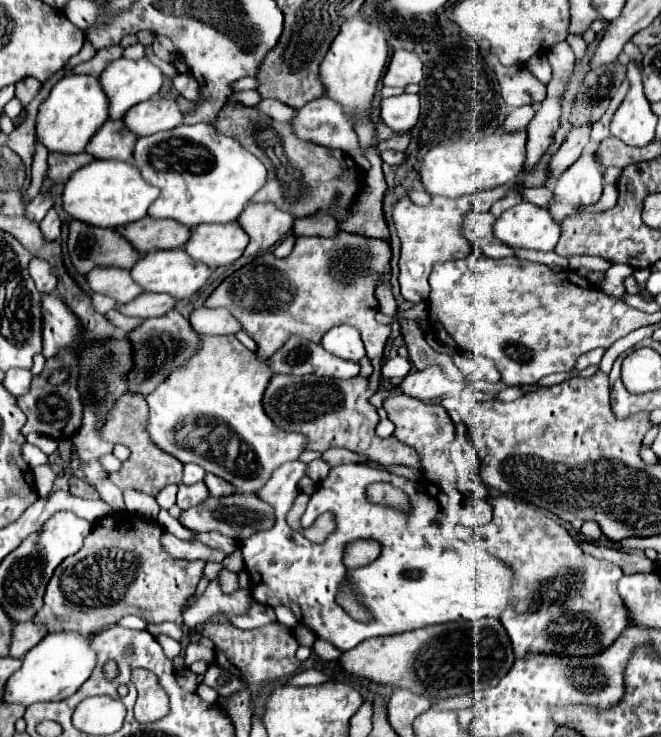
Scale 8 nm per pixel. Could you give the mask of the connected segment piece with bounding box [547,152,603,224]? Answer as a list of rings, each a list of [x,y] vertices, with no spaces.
[[[585,152],[569,170],[565,170],[553,188],[553,200],[549,202],[549,212],[557,224],[567,216],[579,214],[585,206],[599,200],[603,192],[603,170],[597,166],[593,152]]]

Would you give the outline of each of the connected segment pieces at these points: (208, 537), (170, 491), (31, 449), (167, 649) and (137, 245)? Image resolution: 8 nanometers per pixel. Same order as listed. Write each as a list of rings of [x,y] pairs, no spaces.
[[[205,532],[205,534],[201,534],[199,540],[205,542],[207,546],[211,546],[211,548],[223,550],[225,554],[231,554],[231,552],[237,548],[237,546],[235,546],[235,540],[223,536],[223,534],[217,534],[217,532]]]
[[[165,486],[159,496],[157,496],[157,504],[165,510],[169,510],[175,504],[175,494],[177,494],[177,486]]]
[[[25,444],[25,446],[21,448],[21,454],[23,454],[23,460],[25,460],[31,468],[35,468],[35,466],[39,466],[39,464],[47,464],[47,456],[45,456],[37,446],[33,446],[33,444]]]
[[[159,634],[155,640],[161,644],[161,648],[163,648],[163,652],[165,652],[165,656],[167,656],[169,660],[173,660],[175,656],[181,654],[181,644],[179,644],[175,638],[165,636],[165,634]]]
[[[149,216],[115,230],[121,232],[121,236],[129,240],[133,250],[141,254],[147,254],[151,250],[181,248],[189,238],[187,226],[181,226],[173,220],[153,220]]]

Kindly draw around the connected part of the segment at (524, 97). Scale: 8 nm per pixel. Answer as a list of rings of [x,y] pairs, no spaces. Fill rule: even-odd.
[[[495,66],[501,96],[509,108],[535,104],[545,100],[545,84],[539,82],[525,66]]]

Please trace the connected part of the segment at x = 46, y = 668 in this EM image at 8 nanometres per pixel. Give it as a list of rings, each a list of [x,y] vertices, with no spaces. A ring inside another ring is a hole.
[[[53,632],[47,634],[25,656],[21,668],[9,678],[3,692],[3,704],[31,706],[37,702],[59,702],[73,696],[79,686],[91,676],[97,656],[89,650],[89,636],[77,632]]]

